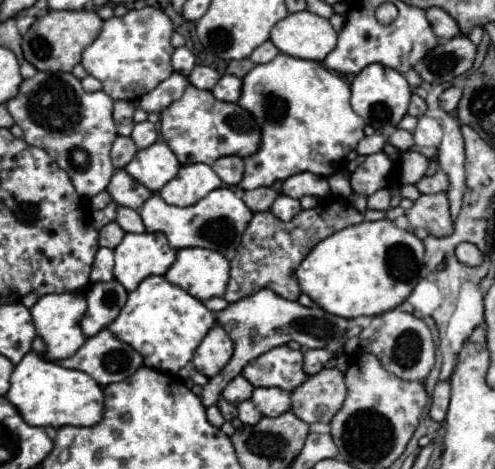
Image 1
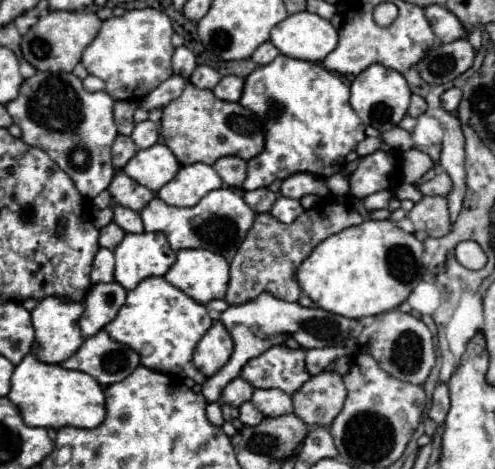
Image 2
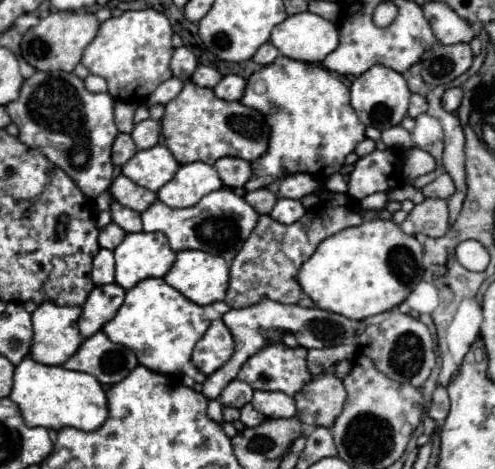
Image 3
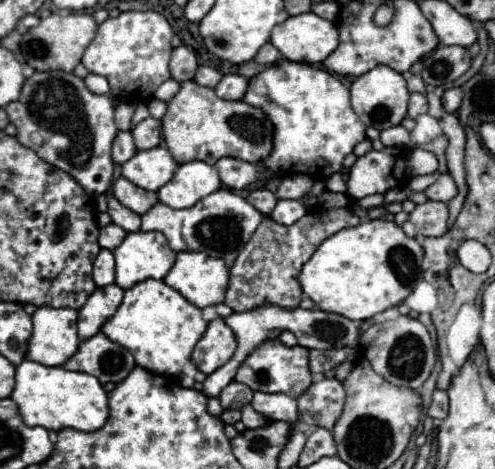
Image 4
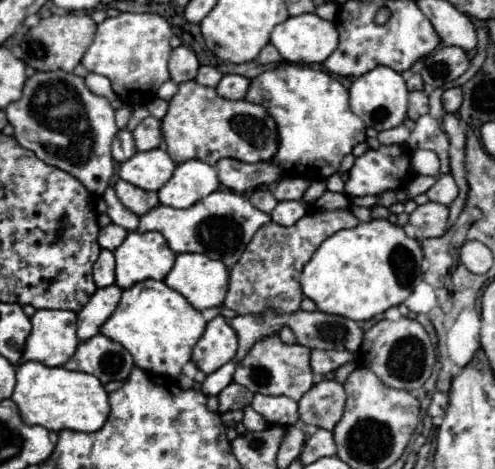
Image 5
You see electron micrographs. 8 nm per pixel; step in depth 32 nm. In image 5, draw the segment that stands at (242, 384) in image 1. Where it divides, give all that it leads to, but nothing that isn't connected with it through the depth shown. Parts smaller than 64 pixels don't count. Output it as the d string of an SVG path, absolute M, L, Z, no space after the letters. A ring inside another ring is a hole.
M232 382L218 394L218 400L220 400L220 414L228 412L228 410L242 410L244 406L248 406L252 402L252 392L244 386Z

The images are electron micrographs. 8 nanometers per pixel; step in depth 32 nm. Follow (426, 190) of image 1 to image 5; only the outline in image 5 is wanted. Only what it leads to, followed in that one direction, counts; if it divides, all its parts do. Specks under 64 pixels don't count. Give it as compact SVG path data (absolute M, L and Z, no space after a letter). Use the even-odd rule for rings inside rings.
M444 174L436 180L436 184L426 192L426 196L432 202L440 202L440 204L450 204L456 196L458 196L458 186L454 182L454 178L450 174Z

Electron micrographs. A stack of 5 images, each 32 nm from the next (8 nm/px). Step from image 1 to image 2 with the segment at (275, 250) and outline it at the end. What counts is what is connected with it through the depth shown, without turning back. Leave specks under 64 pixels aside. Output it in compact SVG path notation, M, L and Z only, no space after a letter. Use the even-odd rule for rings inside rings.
M330 202L330 204L316 206L312 210L304 210L290 224L276 220L268 212L258 214L244 242L240 244L234 260L230 262L230 284L228 284L228 292L224 300L232 306L232 304L242 304L244 300L252 300L252 296L258 296L260 292L272 292L280 300L296 302L302 294L296 282L298 266L310 256L310 252L324 238L348 226L362 224L362 222L364 218L358 214L356 208L352 208L350 204L340 204L340 202Z

